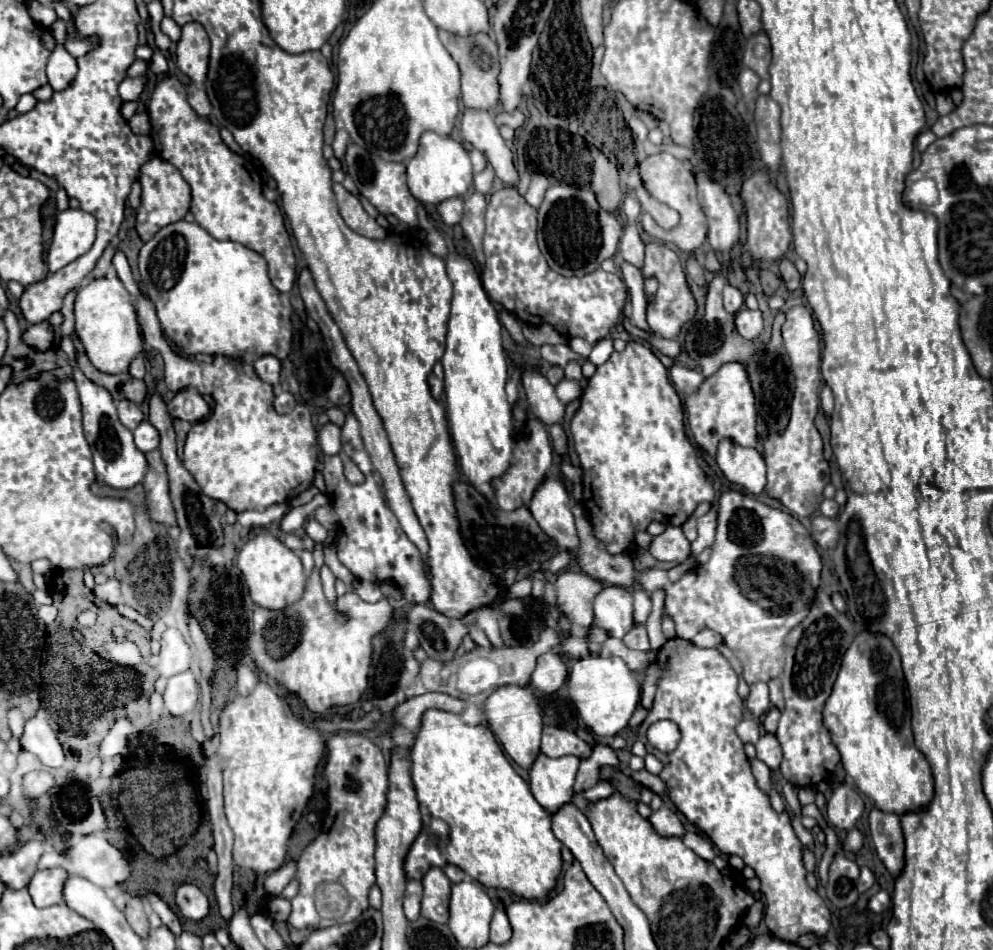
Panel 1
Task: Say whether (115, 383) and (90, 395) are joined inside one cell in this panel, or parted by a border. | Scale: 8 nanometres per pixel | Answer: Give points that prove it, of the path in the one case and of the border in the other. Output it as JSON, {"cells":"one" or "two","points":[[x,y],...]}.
{"cells":"two","points":[[76,367],[91,382],[106,388],[116,403]]}

